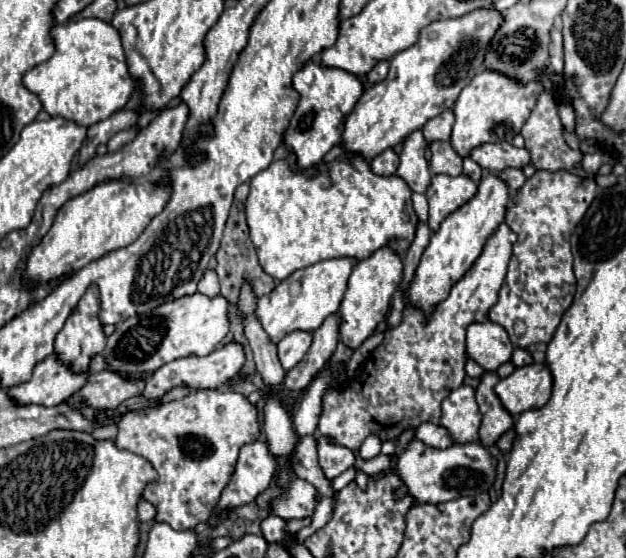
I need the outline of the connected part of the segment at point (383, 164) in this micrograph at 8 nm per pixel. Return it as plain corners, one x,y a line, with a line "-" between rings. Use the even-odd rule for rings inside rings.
389,149
389,151
381,153
381,157
375,157
375,159
371,161
371,171
373,171
375,175
389,177
389,175
393,175
393,173
397,171
397,161
399,161
397,153
395,153
393,149

